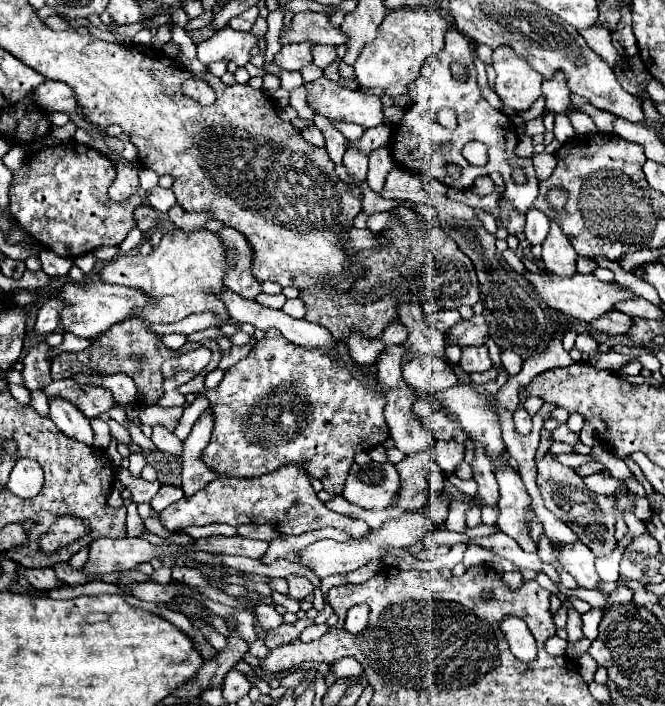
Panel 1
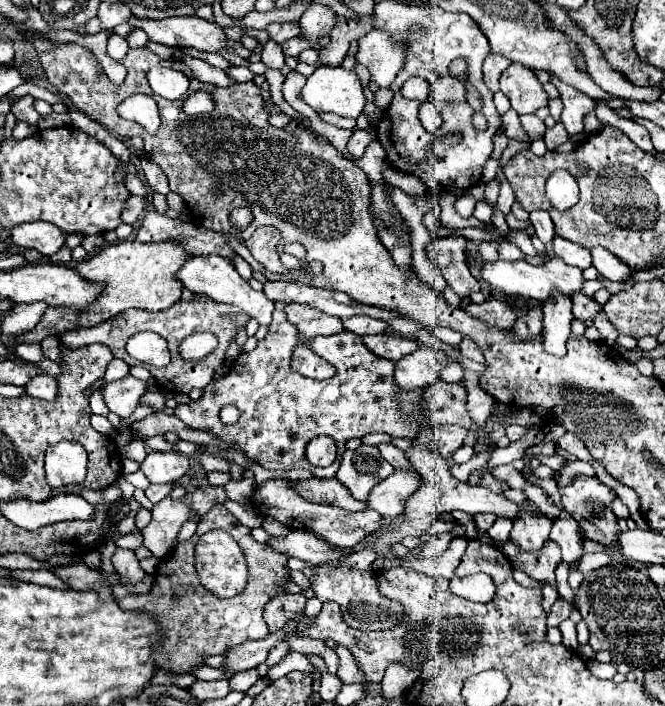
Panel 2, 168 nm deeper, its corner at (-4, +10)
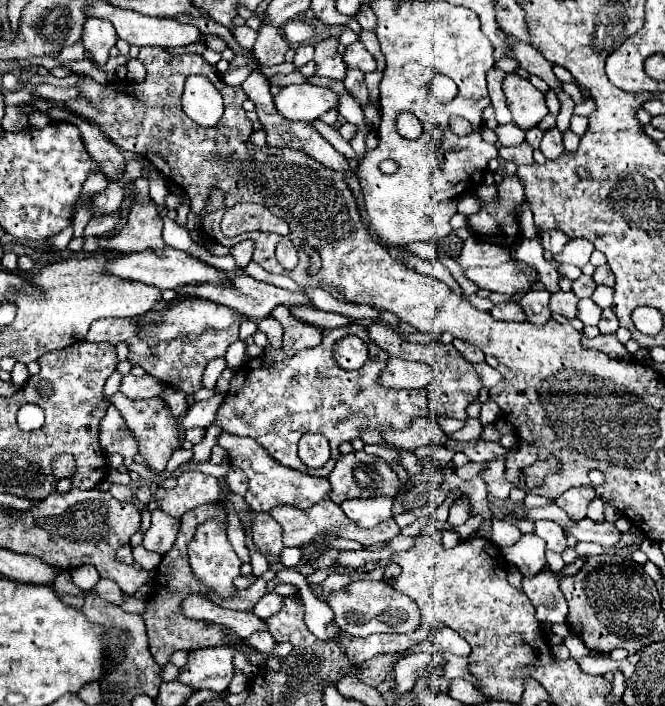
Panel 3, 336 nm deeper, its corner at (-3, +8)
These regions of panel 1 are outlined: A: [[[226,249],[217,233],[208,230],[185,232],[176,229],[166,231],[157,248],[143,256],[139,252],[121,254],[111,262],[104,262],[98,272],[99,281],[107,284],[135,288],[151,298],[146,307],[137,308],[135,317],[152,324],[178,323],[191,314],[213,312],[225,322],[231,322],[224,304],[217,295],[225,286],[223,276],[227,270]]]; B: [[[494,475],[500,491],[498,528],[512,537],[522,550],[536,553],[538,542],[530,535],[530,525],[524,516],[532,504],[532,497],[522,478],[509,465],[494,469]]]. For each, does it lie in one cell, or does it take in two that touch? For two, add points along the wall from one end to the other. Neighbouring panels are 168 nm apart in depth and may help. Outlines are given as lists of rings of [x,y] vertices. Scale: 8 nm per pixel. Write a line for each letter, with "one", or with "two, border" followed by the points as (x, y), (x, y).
A: one
B: one

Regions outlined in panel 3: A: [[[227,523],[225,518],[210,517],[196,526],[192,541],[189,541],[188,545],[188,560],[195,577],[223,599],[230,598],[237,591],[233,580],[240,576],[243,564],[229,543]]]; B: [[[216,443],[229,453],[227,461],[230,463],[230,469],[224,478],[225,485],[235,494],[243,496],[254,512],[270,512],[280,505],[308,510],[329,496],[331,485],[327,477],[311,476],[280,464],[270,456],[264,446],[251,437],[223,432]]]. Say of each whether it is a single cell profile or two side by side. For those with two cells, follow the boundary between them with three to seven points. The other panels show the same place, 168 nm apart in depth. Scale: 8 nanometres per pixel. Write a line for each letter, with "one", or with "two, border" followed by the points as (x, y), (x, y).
A: one
B: two, border (230, 465), (236, 465), (246, 476), (247, 489), (244, 497)

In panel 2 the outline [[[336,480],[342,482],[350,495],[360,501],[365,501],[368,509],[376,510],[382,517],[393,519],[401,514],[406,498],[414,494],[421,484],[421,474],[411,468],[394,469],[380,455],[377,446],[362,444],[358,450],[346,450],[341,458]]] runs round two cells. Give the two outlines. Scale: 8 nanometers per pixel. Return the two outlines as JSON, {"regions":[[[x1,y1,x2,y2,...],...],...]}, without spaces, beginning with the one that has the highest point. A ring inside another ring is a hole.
{"regions":[[[370,443,362,444,358,450,347,449,335,477,350,490,352,497,365,501,374,487,394,471,394,466,382,458,377,446]],[[413,467,395,469,391,476,374,487,365,504,382,517,393,519,401,514,404,501,418,490,420,484,421,474]]]}

